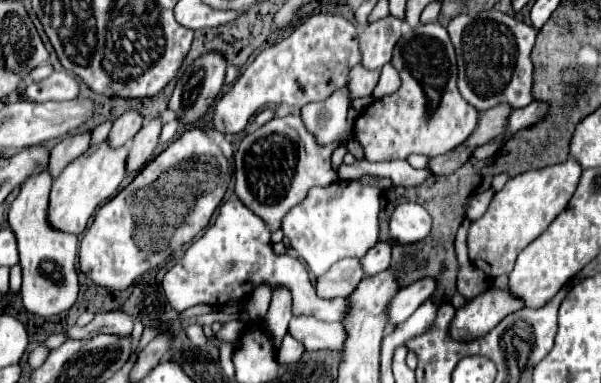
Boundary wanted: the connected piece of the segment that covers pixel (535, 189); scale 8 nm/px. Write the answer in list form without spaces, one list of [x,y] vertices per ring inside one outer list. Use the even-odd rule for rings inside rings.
[[[567,159],[559,165],[531,169],[511,177],[505,187],[493,195],[487,213],[479,221],[471,223],[467,239],[471,263],[487,277],[509,275],[517,255],[533,239],[537,239],[551,225],[551,221],[567,207],[579,185],[581,171],[583,169],[575,159]]]

